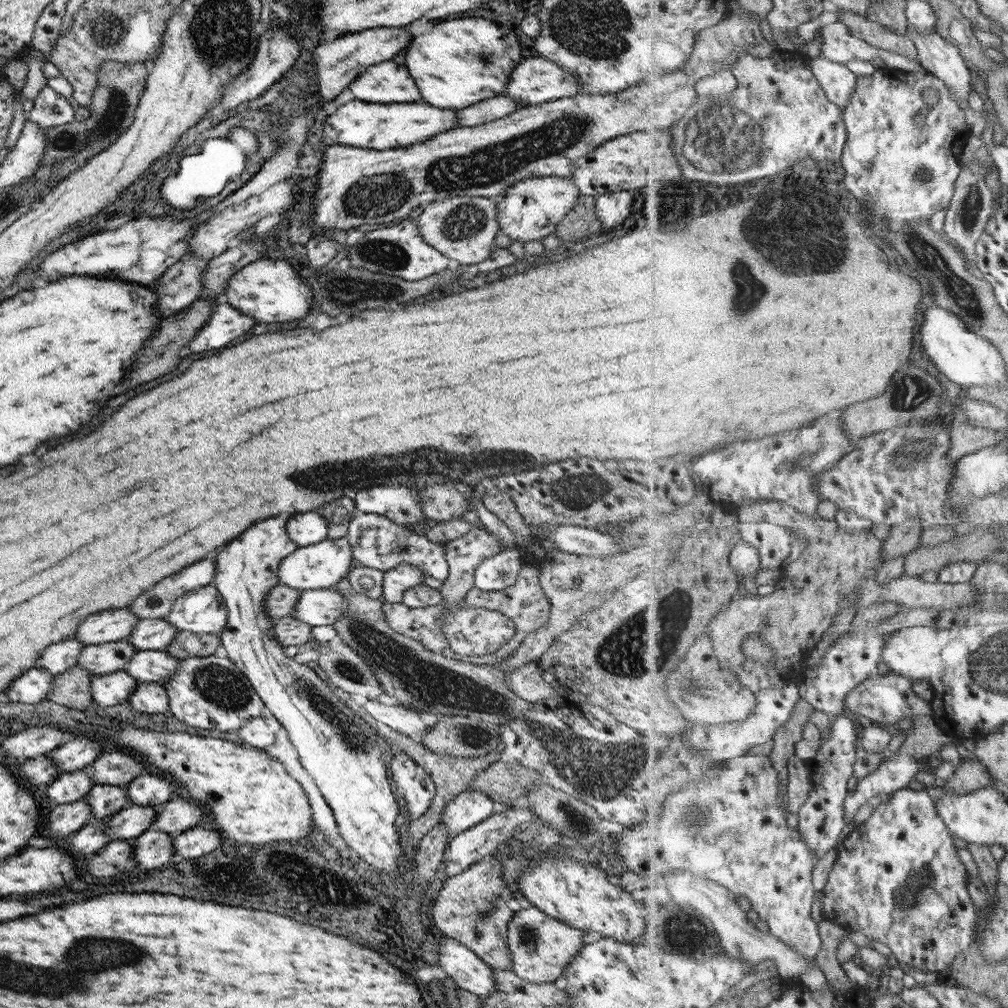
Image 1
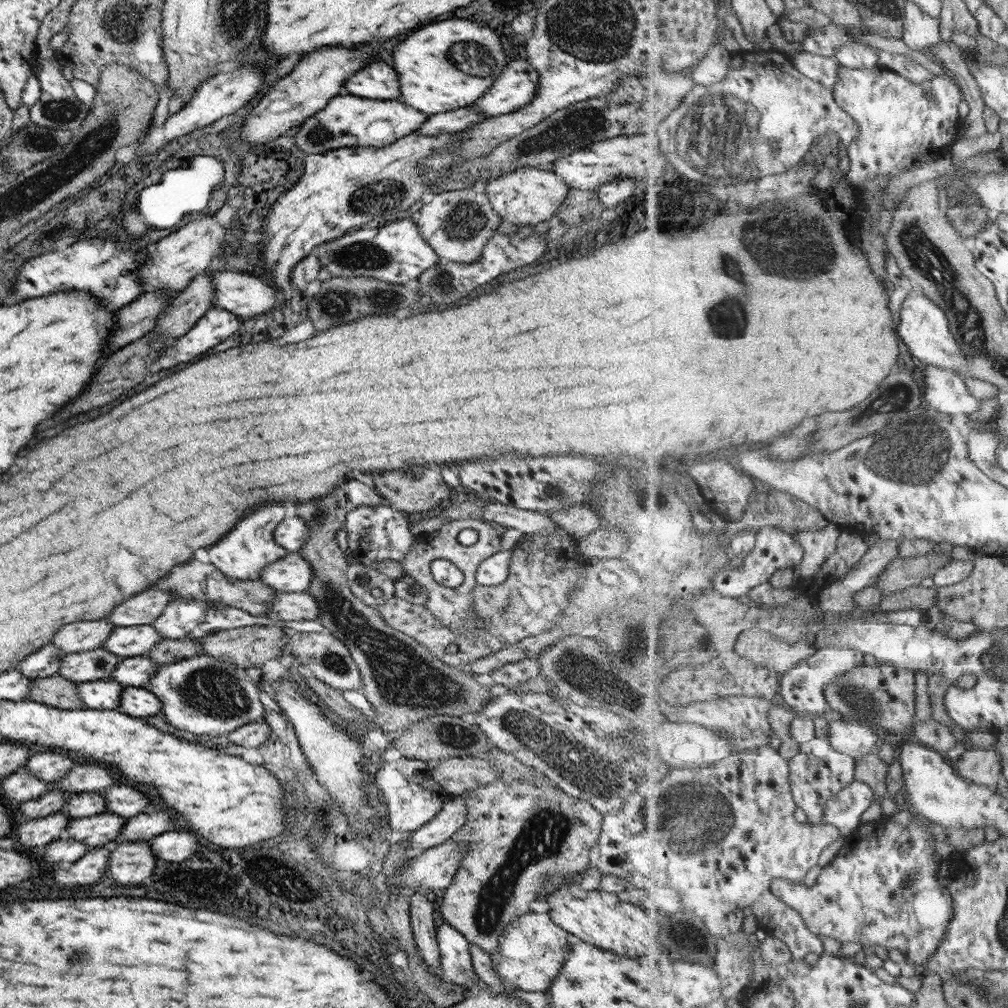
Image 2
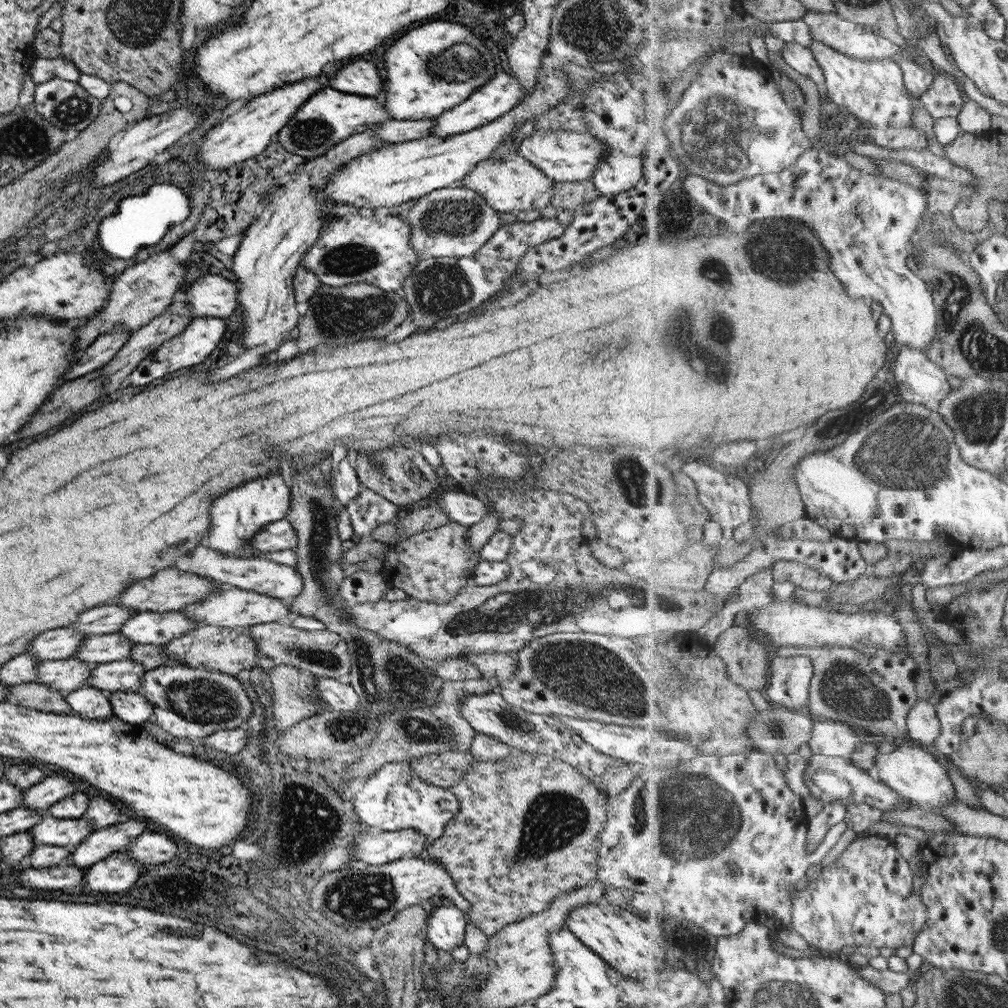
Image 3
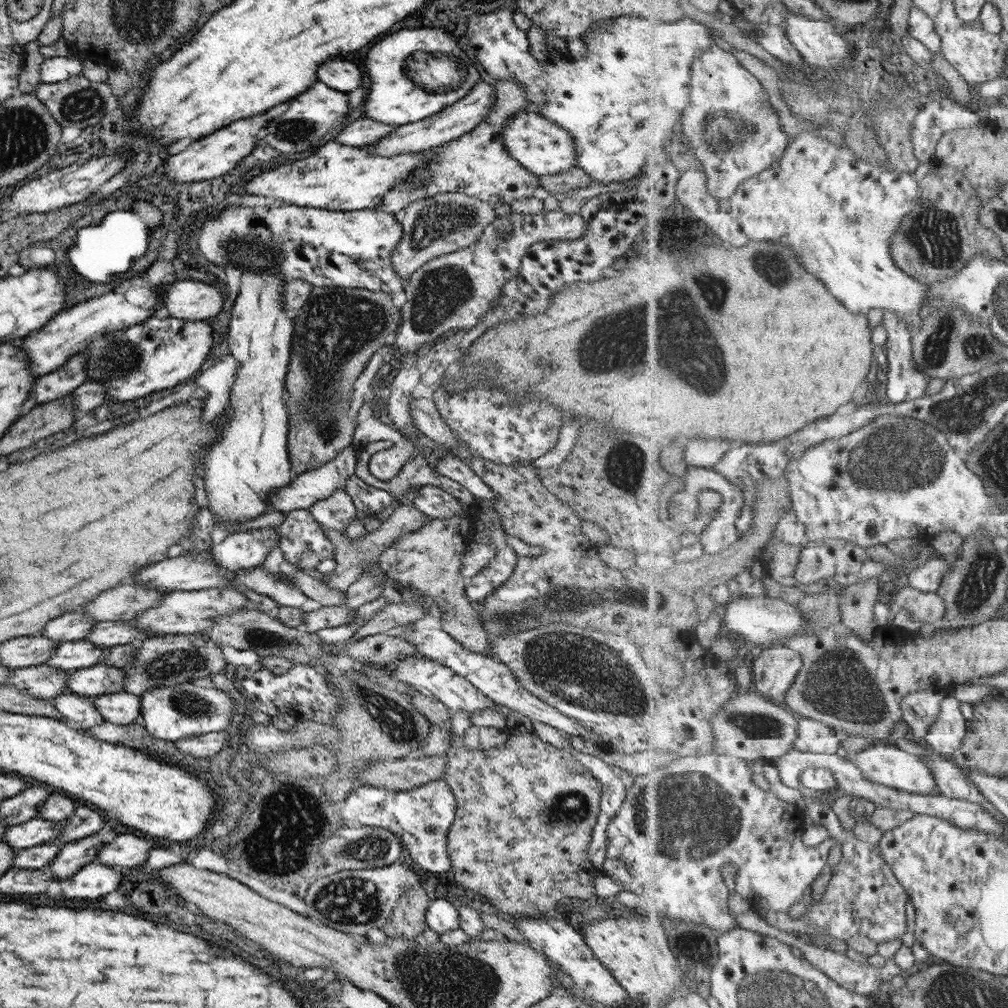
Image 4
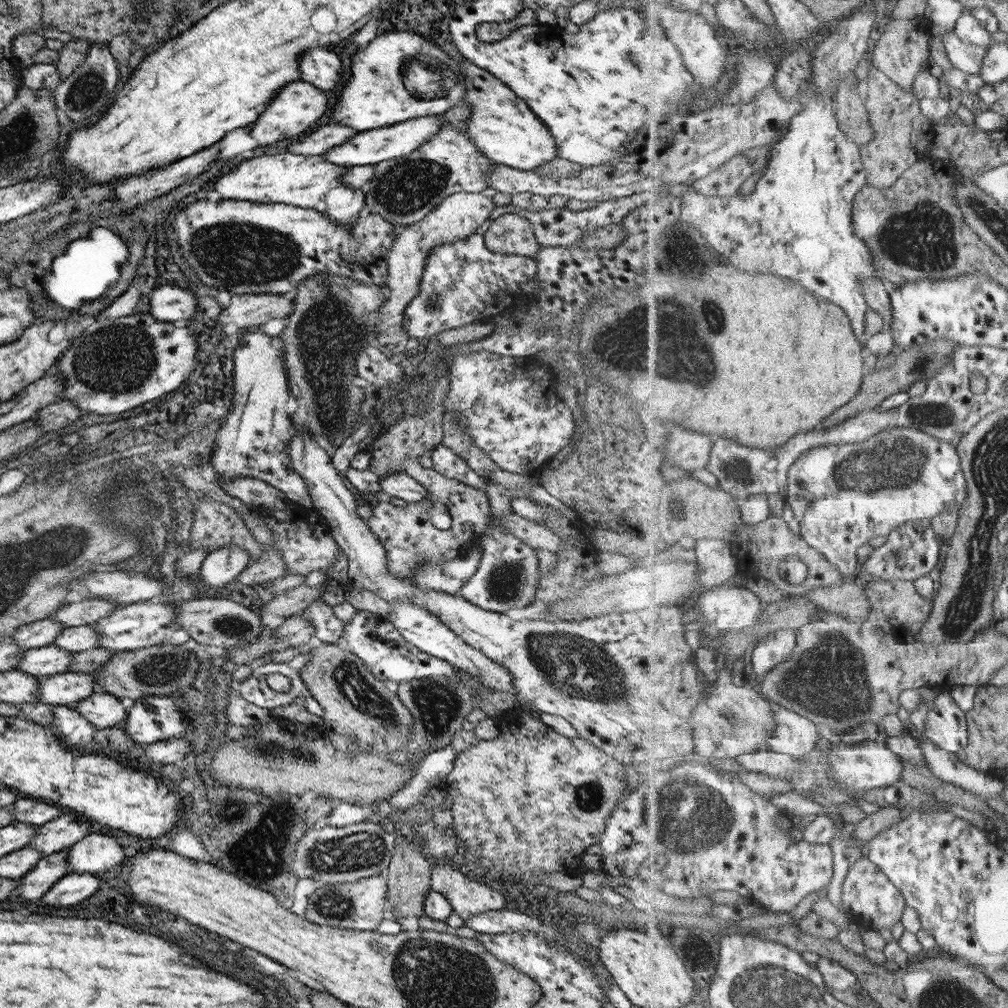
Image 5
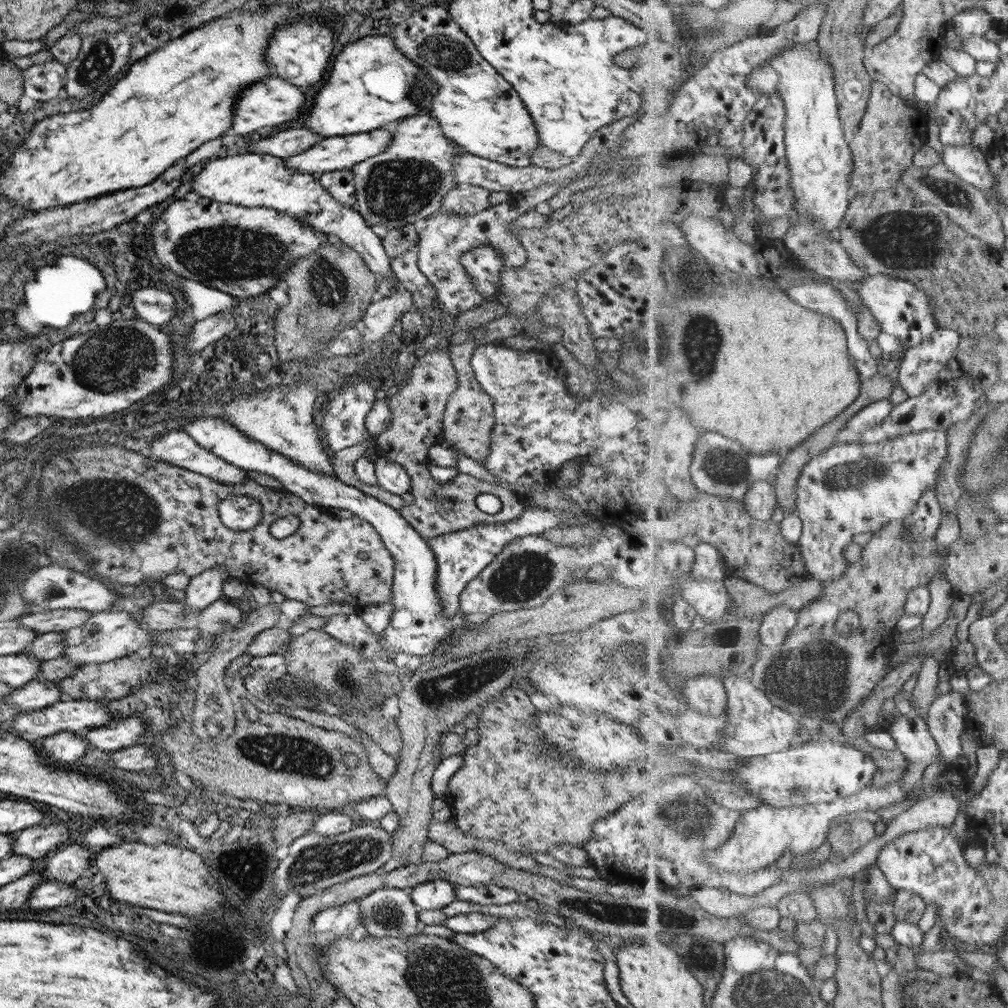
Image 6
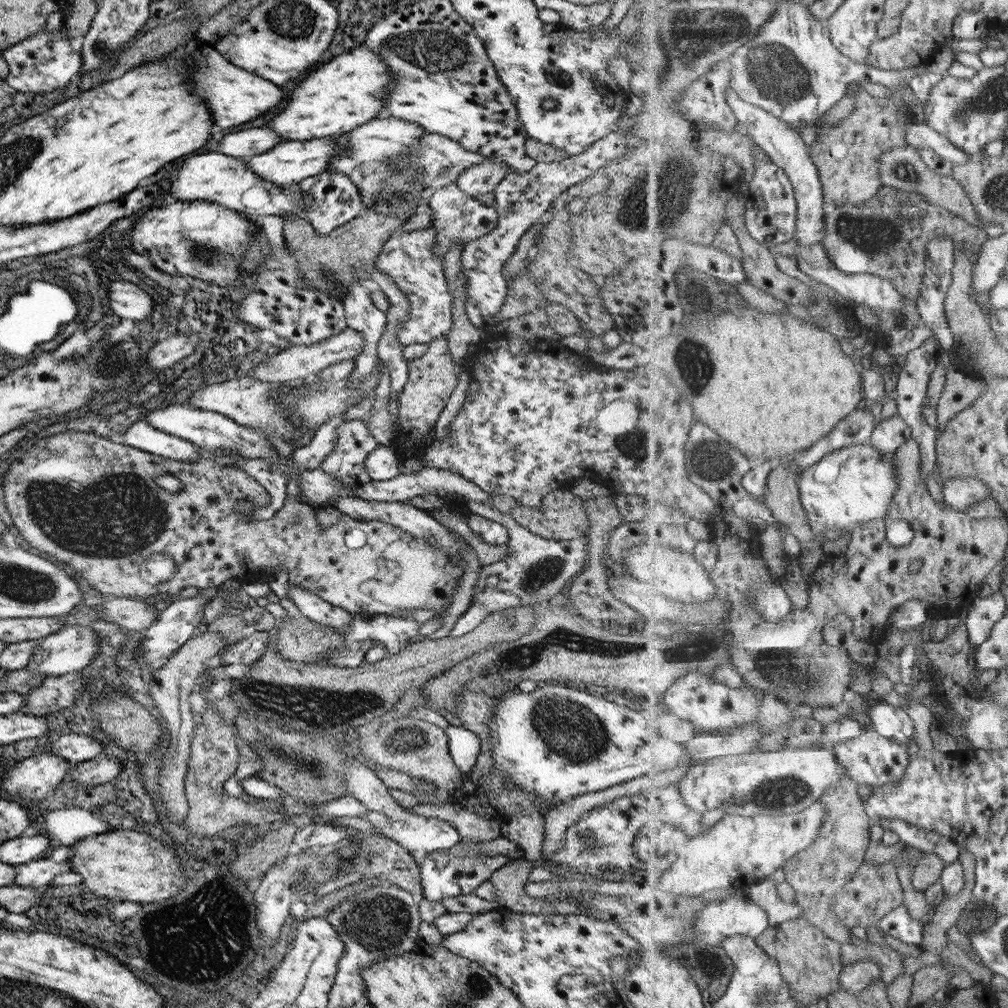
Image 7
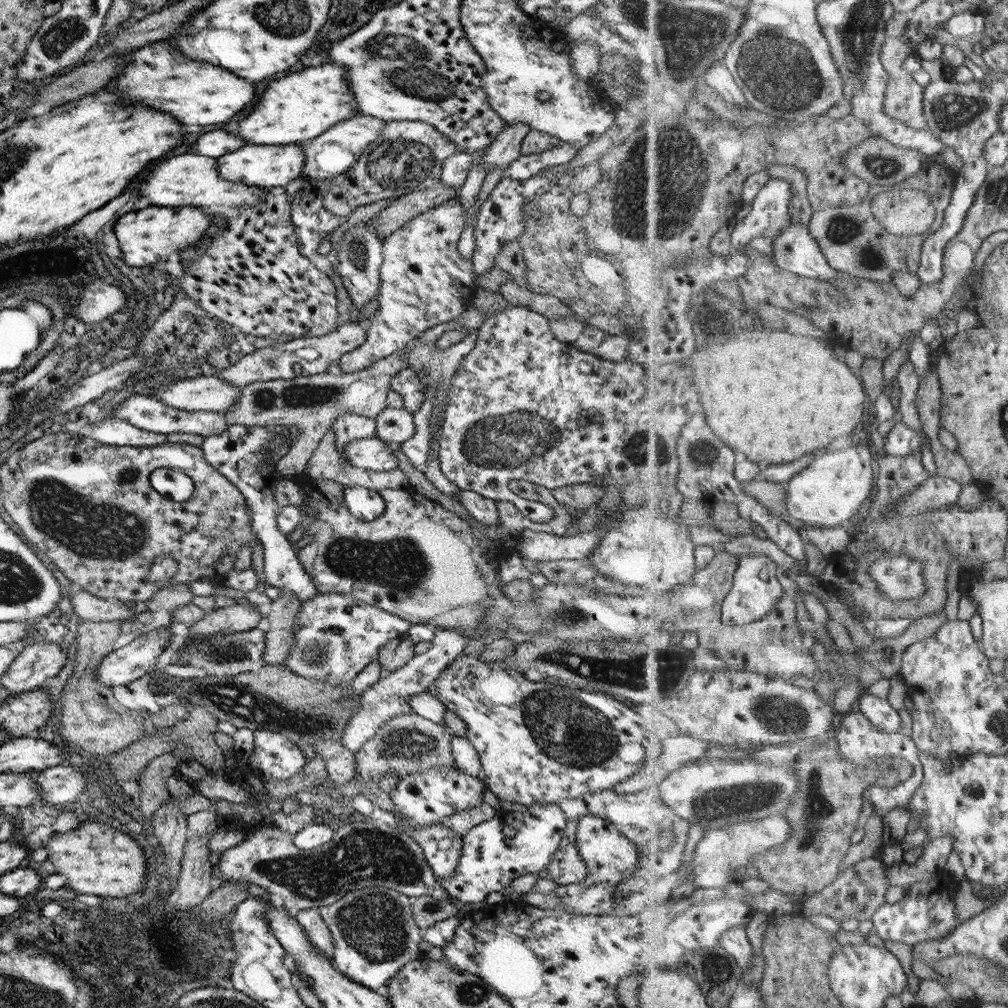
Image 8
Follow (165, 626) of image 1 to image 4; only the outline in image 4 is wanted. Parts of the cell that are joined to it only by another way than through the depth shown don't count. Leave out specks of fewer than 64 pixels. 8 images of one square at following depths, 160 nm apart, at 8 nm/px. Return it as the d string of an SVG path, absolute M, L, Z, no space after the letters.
M83 639L61 642L45 664L64 671L87 668L96 664L103 664L106 649L106 646L94 645Z

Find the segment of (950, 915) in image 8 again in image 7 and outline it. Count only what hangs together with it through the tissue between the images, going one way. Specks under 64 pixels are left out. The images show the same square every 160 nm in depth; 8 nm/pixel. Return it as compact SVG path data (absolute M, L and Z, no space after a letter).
M903 904L881 919L876 928L908 944L919 946L923 942L925 926L910 916Z

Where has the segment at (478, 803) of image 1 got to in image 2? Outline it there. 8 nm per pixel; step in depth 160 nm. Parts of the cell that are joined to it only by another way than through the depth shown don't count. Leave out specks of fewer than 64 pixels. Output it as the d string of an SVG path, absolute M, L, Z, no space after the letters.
M461 795L447 796L441 810L429 822L409 832L408 842L411 853L416 853L445 843L466 821L466 807Z

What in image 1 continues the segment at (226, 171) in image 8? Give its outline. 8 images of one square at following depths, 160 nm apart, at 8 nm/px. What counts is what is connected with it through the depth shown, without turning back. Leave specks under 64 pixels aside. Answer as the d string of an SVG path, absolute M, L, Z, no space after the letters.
M522 58L509 74L503 95L531 106L580 92L578 80L546 58Z

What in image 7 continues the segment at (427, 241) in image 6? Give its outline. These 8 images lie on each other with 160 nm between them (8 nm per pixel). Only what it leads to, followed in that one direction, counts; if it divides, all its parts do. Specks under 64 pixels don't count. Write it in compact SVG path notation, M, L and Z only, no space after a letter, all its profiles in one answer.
M454 182L435 191L429 201L430 224L436 228L436 243L432 248L433 255L444 259L445 253L456 240L469 242L474 238L479 238L495 228L498 221L497 211L482 203L475 198L470 198L464 192L461 192Z

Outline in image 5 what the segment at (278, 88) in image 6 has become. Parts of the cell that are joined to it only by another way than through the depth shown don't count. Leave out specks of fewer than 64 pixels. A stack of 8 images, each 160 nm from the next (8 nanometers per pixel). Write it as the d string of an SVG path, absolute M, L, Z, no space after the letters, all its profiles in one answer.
M301 80L291 82L285 85L275 96L272 96L265 110L252 123L250 135L261 146L273 144L277 140L288 140L289 138L297 141L305 135L309 128L313 128L319 122L319 118L323 118L327 107L327 96L322 90Z

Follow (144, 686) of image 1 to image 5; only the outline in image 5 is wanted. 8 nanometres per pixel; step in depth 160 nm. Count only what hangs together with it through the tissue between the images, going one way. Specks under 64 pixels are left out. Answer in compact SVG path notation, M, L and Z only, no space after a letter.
M102 691L71 705L95 730L120 726L126 719L126 711L119 698Z

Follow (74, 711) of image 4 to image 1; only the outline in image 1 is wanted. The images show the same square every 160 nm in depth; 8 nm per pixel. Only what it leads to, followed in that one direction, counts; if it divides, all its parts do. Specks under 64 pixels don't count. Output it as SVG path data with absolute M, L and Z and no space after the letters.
M115 671L109 674L100 674L90 679L92 700L99 708L115 706L135 690L138 682L123 671Z

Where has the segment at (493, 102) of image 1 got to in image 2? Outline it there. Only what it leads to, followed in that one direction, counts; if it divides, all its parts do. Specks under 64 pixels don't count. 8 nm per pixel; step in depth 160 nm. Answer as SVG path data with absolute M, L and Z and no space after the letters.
M461 107L455 110L429 115L415 134L438 135L443 133L461 132L475 126L486 119L473 107Z

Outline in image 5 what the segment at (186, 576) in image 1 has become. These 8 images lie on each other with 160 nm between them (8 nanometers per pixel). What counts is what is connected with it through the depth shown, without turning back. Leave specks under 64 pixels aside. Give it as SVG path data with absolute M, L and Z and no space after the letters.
M51 618L35 620L18 626L18 629L7 640L13 641L15 645L26 648L26 650L41 648L51 645L62 629L62 624Z

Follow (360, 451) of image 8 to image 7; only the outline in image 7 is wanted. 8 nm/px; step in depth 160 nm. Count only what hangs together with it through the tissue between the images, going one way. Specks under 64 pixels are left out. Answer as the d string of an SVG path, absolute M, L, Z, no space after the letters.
M378 445L365 457L364 465L371 481L389 480L400 474L398 463L401 457L390 445Z

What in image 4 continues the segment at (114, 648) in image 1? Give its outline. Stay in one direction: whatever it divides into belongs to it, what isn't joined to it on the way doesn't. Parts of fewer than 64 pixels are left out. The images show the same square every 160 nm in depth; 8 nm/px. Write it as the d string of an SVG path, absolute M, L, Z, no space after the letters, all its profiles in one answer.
M43 663L11 670L6 684L32 697L52 699L66 692L67 679L68 671L54 669Z

